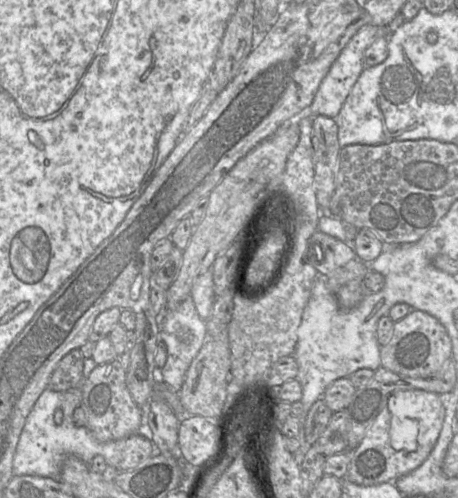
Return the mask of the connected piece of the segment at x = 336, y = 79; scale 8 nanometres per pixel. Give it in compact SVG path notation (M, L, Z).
M367 24L351 37L322 80L309 109L304 109L301 116L323 115L336 118L352 87L365 68L363 65L365 51L379 35L381 35L381 28Z

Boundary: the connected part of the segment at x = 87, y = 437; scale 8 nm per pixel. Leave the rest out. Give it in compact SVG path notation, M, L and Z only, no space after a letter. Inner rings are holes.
M82 383L80 386L64 392L57 392L48 388L42 392L27 416L20 434L13 458L13 476L30 475L58 478L63 462L70 454L79 457L87 464L95 456L103 456L108 466L108 475L111 474L111 471L116 470L125 446L125 439L99 442L87 427L77 427L73 421L73 413L80 406L81 401ZM57 409L63 412L63 420L59 425L54 422L54 412Z

